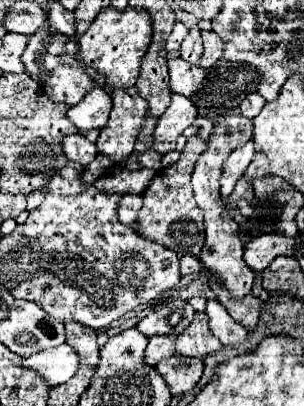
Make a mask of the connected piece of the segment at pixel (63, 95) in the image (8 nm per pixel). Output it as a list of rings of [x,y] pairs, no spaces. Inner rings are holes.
[[[61,66],[55,68],[45,82],[45,94],[53,102],[65,102],[69,106],[75,106],[93,86],[95,84],[83,66]]]

